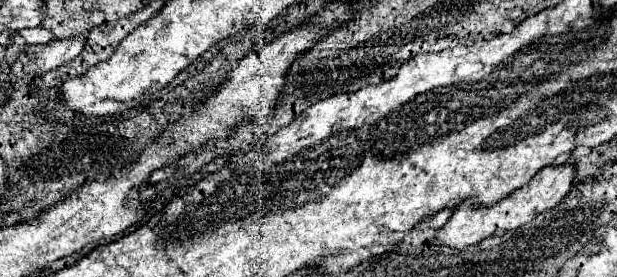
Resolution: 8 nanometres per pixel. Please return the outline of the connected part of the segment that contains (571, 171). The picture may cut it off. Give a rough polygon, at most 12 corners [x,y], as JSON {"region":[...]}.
{"region":[[547,166],[499,200],[467,198],[435,244],[463,250],[519,228],[569,192],[575,168]]}

